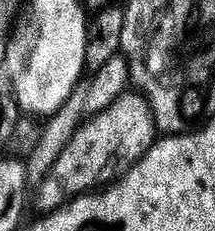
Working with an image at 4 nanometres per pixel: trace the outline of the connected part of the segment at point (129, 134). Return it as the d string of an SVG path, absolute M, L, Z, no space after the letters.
M125 92L114 100L110 108L89 117L78 127L58 158L47 167L48 175L36 194L37 208L43 212L58 210L67 206L73 198L111 186L123 178L139 158L146 156L157 138L156 122L145 95L140 92Z

